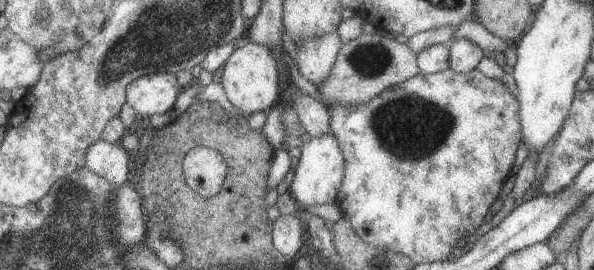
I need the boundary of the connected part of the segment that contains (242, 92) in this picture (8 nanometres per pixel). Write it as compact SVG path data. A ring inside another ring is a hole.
M248 42L236 47L223 65L221 75L222 89L227 101L242 115L267 111L278 100L279 73L272 52L263 45Z

